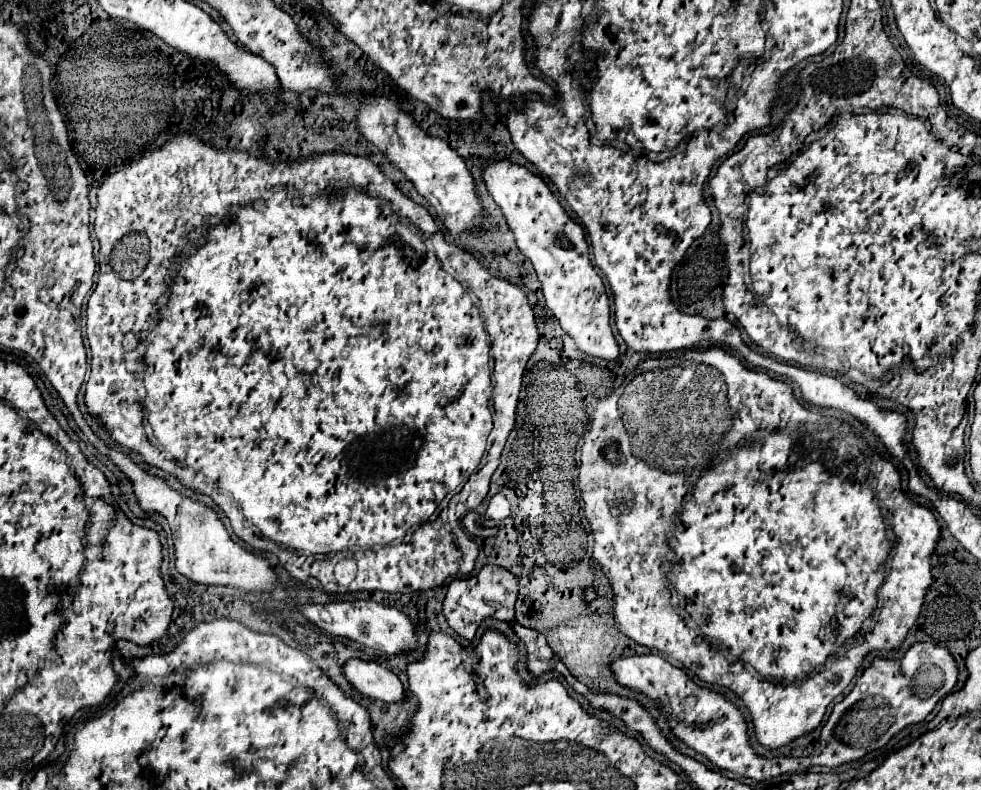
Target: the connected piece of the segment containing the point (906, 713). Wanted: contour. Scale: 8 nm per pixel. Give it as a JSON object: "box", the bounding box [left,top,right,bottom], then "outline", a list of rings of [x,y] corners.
{"box":[818,642,958,768],"outline":[[[914,642],[902,658],[874,658],[822,726],[818,738],[822,766],[834,768],[860,760],[868,752],[882,748],[904,726],[922,722],[934,706],[952,692],[956,676],[958,670],[952,654],[932,642]]]}

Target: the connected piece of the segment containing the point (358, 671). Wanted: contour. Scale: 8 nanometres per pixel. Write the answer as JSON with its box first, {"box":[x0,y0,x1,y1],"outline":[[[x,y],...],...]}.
{"box":[342,658,404,702],"outline":[[[352,658],[342,668],[346,680],[364,696],[382,700],[382,702],[398,702],[404,696],[402,682],[390,670],[378,666],[376,662],[366,662],[360,658]]]}

